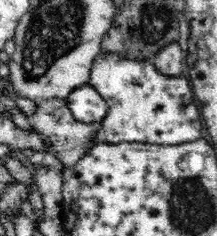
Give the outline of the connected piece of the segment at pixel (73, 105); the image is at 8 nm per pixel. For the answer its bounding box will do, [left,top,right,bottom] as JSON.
[67,84,109,123]

